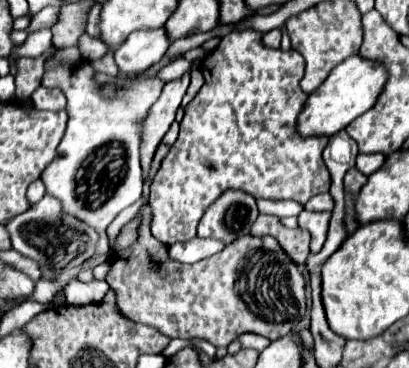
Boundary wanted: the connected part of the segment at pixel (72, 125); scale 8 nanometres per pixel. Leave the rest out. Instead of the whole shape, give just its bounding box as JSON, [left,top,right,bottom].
[42,62,164,236]

